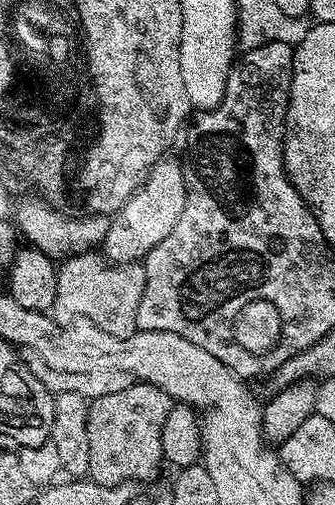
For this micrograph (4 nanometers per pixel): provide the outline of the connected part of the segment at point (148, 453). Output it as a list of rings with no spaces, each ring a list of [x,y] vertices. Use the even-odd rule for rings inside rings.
[[[132,382],[126,390],[118,390],[114,394],[106,394],[102,398],[91,401],[88,406],[86,434],[90,438],[90,466],[88,476],[103,488],[115,488],[127,485],[128,480],[148,480],[160,472],[160,464],[165,463],[162,450],[162,430],[166,426],[166,418],[172,412],[174,401],[161,388],[153,384]]]

